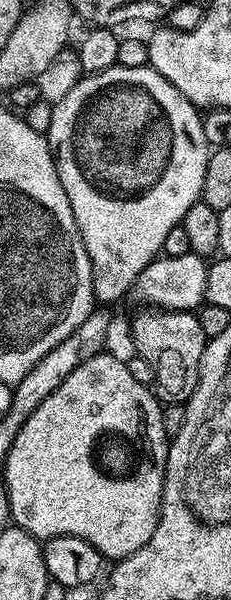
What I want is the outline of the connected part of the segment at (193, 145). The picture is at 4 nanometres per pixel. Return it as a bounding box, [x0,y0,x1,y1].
[47,66,210,304]

